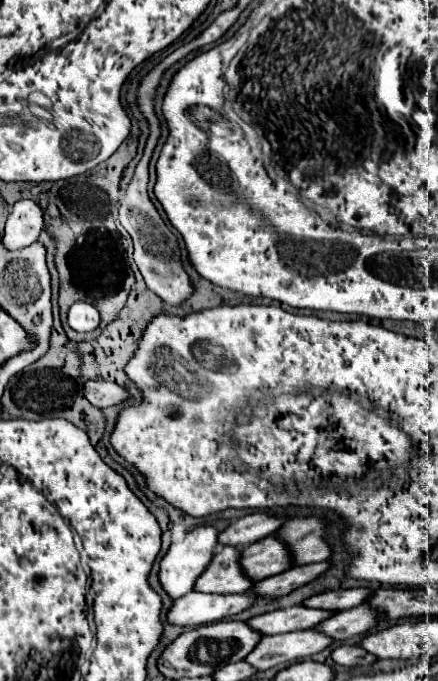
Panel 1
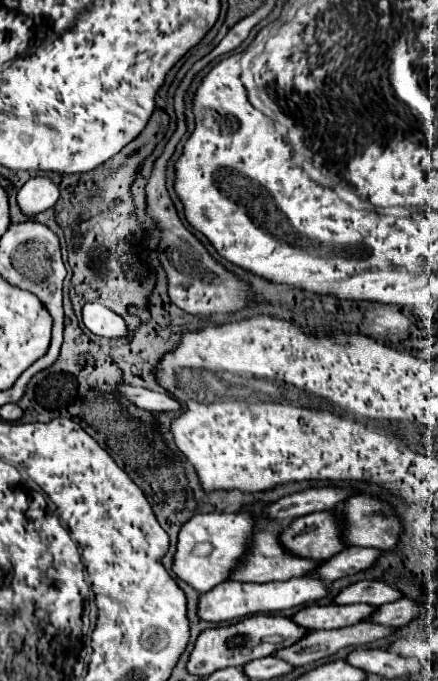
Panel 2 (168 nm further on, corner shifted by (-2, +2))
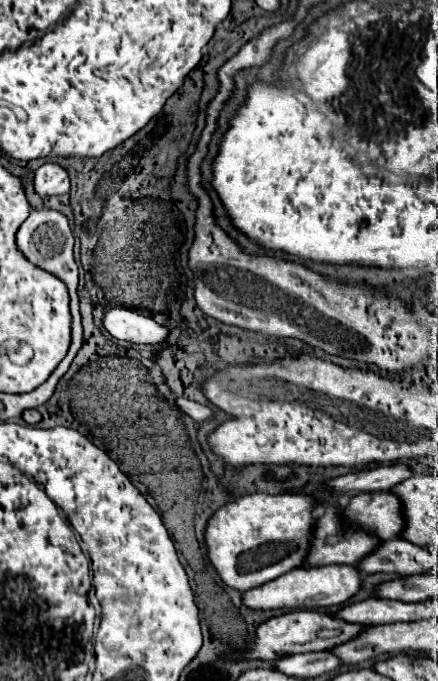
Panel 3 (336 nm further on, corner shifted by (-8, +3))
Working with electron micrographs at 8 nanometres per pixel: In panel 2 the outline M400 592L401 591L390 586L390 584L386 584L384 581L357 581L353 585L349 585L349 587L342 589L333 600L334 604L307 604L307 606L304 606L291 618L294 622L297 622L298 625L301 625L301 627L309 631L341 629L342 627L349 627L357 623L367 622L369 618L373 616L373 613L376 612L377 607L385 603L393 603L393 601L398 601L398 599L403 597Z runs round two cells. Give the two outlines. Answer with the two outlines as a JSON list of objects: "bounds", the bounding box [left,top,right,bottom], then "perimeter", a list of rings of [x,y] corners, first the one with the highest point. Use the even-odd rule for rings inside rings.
[{"bounds":[333,580,402,608],"perimeter":[[[379,580],[357,581],[349,587],[345,587],[333,600],[337,605],[351,605],[365,603],[374,605],[375,608],[385,603],[398,601],[402,596],[398,589]]]},{"bounds":[291,603,375,631],"perimeter":[[[315,603],[307,604],[291,618],[309,631],[331,630],[367,622],[375,612],[374,605],[365,603],[351,605]]]}]

